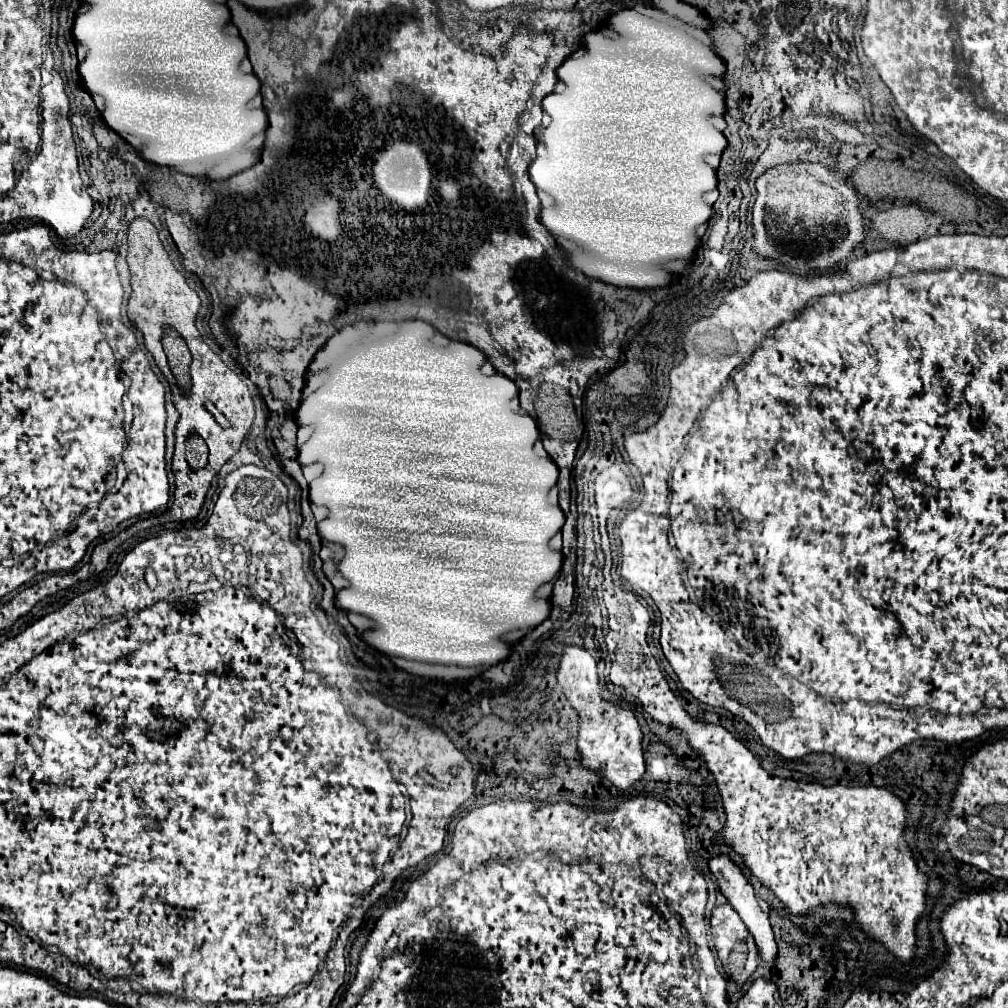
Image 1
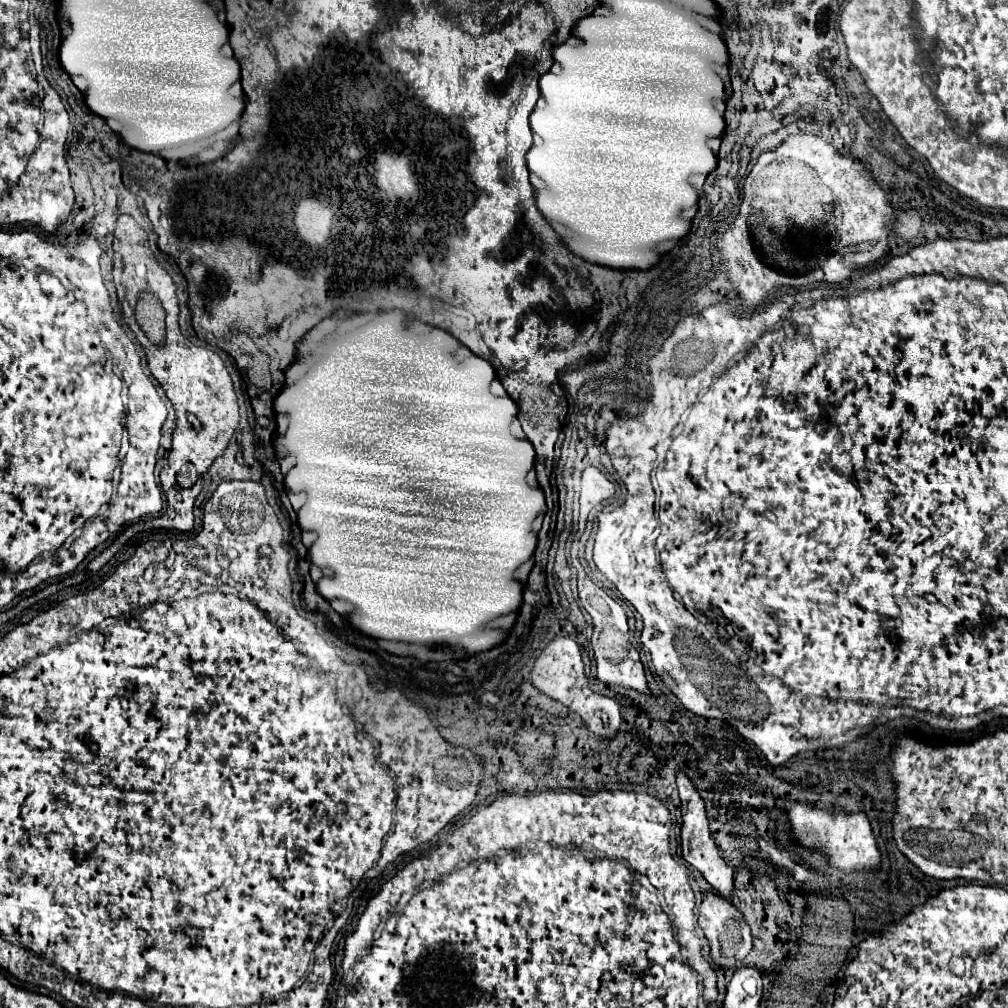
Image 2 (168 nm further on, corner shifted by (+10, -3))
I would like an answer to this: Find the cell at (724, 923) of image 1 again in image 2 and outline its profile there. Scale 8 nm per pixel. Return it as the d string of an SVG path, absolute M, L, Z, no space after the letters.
M706 891L704 893L704 901L700 905L700 919L698 919L698 925L702 927L710 947L712 947L712 959L714 963L718 963L720 967L724 969L730 969L730 967L736 967L740 965L740 961L750 953L752 949L752 931L744 919L744 915L732 905L732 901L712 893L712 891Z

